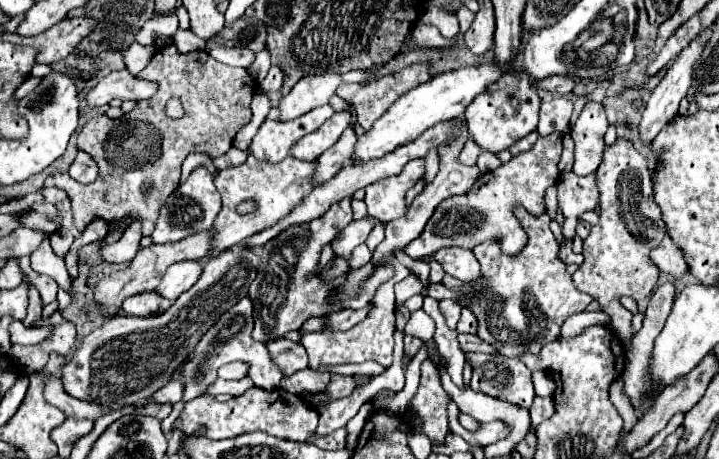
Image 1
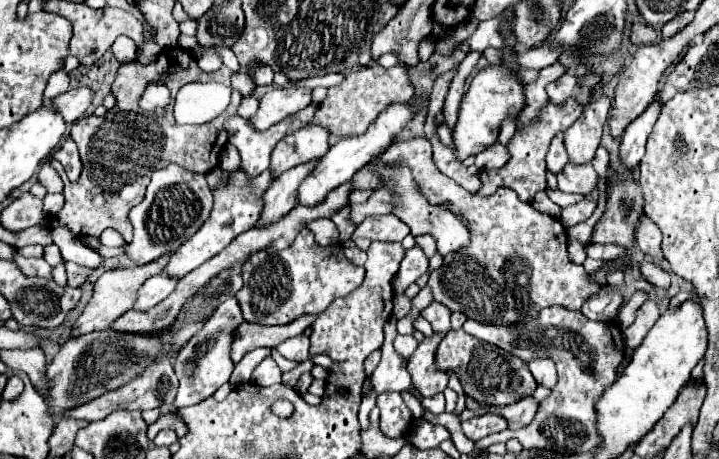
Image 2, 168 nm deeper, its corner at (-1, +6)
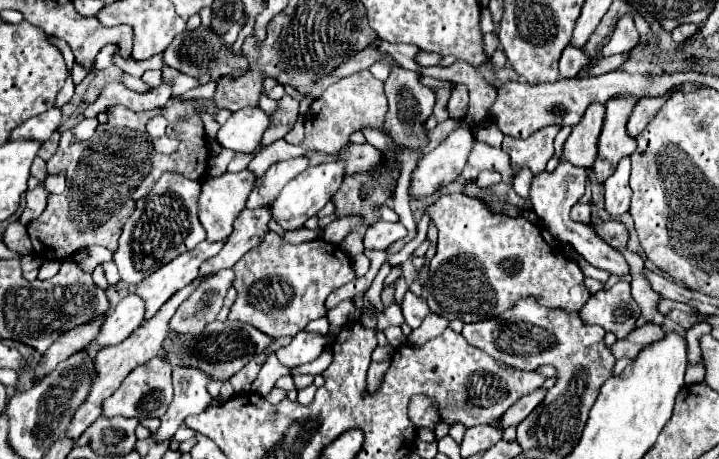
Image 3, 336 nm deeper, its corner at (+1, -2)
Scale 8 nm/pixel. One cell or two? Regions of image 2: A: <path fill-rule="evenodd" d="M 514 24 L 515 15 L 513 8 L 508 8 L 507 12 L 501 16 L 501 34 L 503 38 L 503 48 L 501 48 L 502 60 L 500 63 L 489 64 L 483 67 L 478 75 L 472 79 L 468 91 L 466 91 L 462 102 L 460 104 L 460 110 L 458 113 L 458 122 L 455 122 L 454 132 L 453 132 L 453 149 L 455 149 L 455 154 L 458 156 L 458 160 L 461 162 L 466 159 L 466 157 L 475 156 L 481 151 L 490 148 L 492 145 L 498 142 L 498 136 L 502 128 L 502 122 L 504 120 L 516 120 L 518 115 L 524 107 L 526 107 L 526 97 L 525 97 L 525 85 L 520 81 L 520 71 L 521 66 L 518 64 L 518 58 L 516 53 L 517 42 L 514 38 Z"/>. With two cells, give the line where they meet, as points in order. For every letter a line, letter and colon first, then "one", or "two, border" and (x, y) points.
A: one

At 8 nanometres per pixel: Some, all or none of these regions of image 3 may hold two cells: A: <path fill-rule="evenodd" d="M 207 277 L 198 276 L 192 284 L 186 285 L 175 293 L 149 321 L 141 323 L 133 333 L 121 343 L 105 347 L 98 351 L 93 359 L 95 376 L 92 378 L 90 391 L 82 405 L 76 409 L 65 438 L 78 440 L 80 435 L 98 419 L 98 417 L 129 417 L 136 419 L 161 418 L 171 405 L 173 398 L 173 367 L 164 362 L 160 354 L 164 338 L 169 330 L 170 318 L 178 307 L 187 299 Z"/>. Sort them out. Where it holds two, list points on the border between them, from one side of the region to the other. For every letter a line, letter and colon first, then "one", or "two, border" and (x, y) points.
A: two, border (159, 355), (153, 356), (136, 366), (123, 379), (114, 392), (102, 403), (102, 415)

